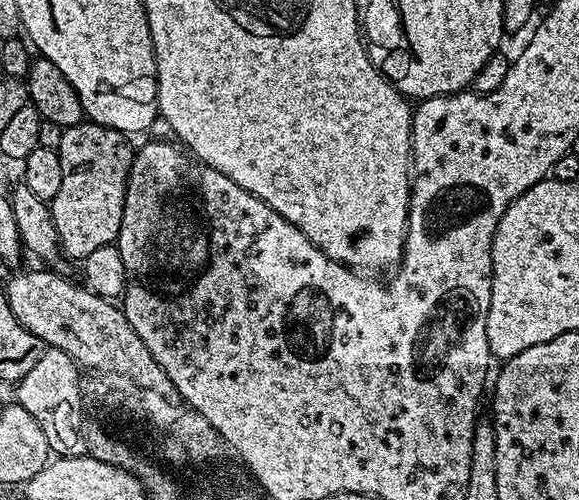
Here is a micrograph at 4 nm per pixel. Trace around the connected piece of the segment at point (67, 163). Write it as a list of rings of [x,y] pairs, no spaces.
[[[93,122],[77,124],[62,133],[57,153],[64,182],[60,182],[60,194],[56,194],[50,209],[63,253],[74,262],[118,239],[132,159],[132,147],[126,140],[127,133]]]

